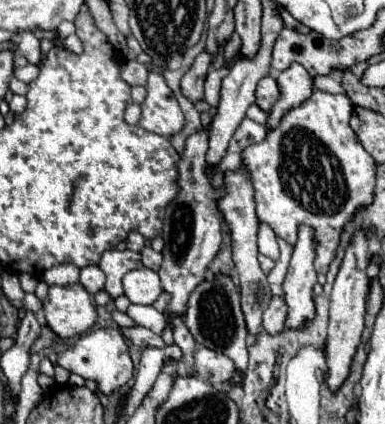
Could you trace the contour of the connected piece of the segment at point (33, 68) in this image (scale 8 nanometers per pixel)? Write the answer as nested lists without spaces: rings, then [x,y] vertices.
[[[25,65],[25,67],[19,67],[19,81],[23,83],[31,83],[35,77],[39,75],[39,67],[37,65]]]

